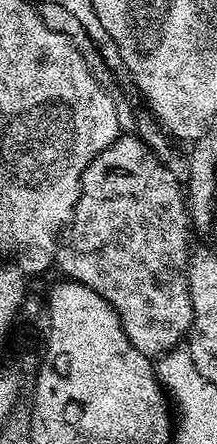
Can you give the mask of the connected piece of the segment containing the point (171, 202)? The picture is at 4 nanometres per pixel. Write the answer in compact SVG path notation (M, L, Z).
M133 134L118 135L117 141L107 150L103 150L89 165L88 170L81 179L81 197L77 200L73 208L73 218L67 225L67 235L63 243L57 249L55 257L56 267L62 268L64 275L70 280L78 280L80 284L87 285L91 290L95 290L121 315L121 321L125 327L126 334L131 338L131 342L139 349L144 356L150 358L160 357L162 354L174 351L177 344L186 339L189 329L193 327L193 307L191 306L191 294L189 293L189 258L191 247L189 248L189 236L191 237L191 225L189 223L189 210L186 197L183 195L182 185L179 183L179 176L169 168L161 165L161 160Z

